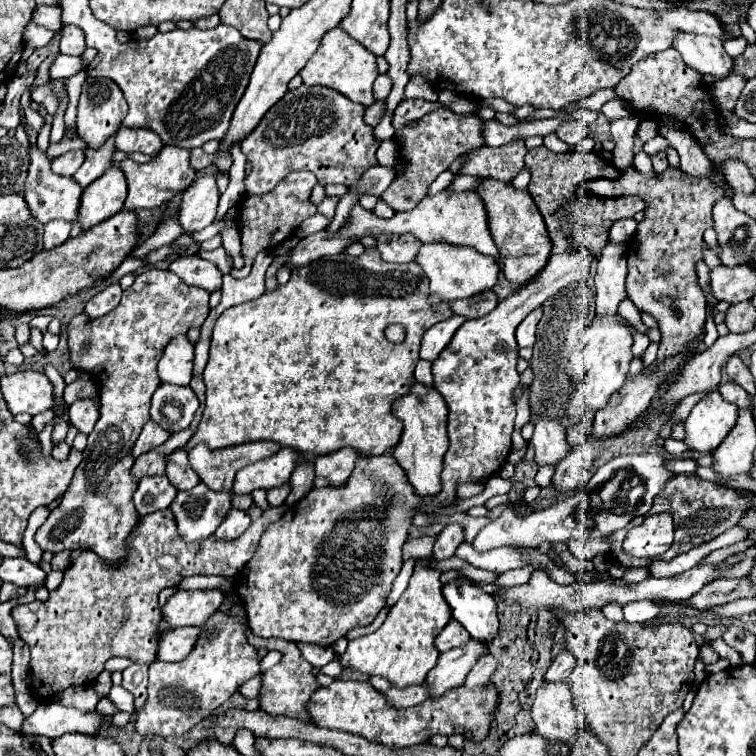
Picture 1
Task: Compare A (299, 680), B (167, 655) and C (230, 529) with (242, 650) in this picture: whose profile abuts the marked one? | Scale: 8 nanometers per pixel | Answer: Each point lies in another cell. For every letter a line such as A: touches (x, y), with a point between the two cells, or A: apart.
A: touches (248, 641)
B: touches (187, 653)
C: apart

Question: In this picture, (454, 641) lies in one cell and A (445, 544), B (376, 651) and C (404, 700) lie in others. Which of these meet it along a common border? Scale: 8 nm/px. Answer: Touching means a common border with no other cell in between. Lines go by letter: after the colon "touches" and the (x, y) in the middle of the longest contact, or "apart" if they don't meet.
A: apart
B: touches (437, 635)
C: apart

